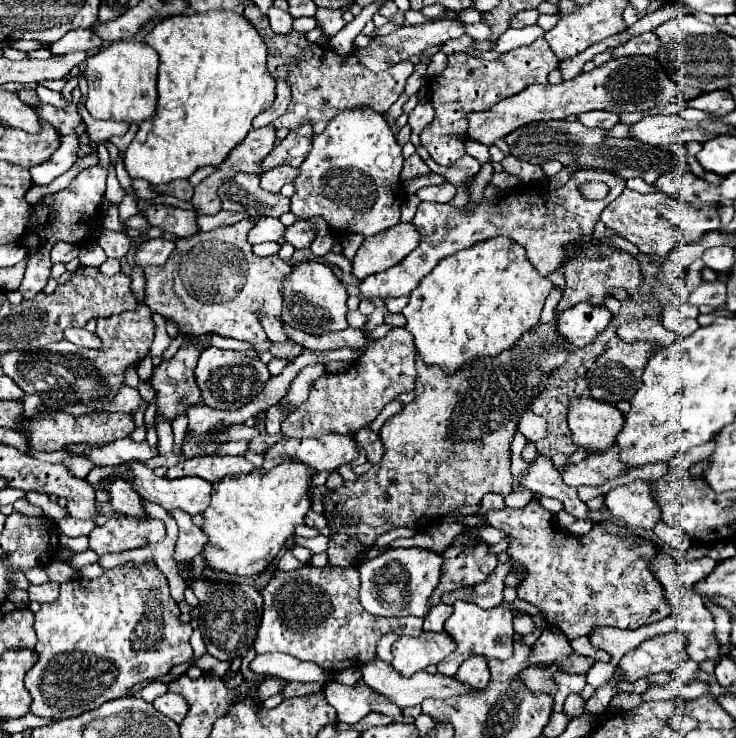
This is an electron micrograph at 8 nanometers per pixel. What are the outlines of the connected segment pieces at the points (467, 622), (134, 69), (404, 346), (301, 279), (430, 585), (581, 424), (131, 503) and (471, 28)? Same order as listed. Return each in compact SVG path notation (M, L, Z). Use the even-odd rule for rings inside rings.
M455 602L451 618L445 622L445 632L455 638L457 650L437 664L437 670L441 674L455 676L463 658L471 654L483 654L487 658L501 658L501 660L511 658L513 654L513 634L515 634L513 632L513 610L507 606L483 610L479 606L473 606L473 602Z
M119 40L103 48L99 54L87 58L87 70L85 78L89 82L89 94L87 94L87 110L93 118L97 120L117 120L117 122L127 122L127 124L141 124L143 120L151 120L155 114L155 104L157 104L157 66L159 66L159 56L157 52L143 44L143 42L127 42Z
M393 328L385 338L373 342L369 350L351 364L349 370L323 374L313 386L313 396L283 420L281 432L287 438L317 438L331 430L355 434L363 426L369 426L381 408L397 394L411 392L415 388L415 376L413 336L405 328Z
M301 262L293 266L291 276L283 284L281 320L285 320L289 326L297 330L317 336L329 330L345 330L347 328L345 314L347 314L347 290L327 264Z
M395 548L379 554L373 560L359 564L361 590L359 600L369 614L375 616L419 616L425 618L431 610L429 598L433 596L441 578L443 556L425 548Z
M575 398L569 404L569 430L573 442L587 452L601 452L615 446L615 436L625 426L625 416L607 402L593 398Z
M115 480L111 486L109 486L109 504L115 512L119 514L125 514L125 516L141 516L141 518L147 518L147 512L143 510L141 506L141 498L135 490L129 488L129 484L125 480Z
M477 22L477 24L467 24L465 34L475 40L489 40L491 30L489 30L489 26L483 26L483 22Z

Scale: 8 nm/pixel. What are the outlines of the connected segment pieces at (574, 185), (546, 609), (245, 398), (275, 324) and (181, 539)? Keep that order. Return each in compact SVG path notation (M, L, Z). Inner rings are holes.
M579 170L571 176L571 180L556 191L549 191L547 189L542 189L537 185L523 185L521 188L517 188L517 192L509 192L509 194L503 194L499 196L497 200L483 200L479 204L477 210L473 212L467 212L465 208L463 210L457 210L453 208L451 204L439 204L439 202L421 202L419 204L419 210L413 218L413 224L417 226L417 230L421 232L421 244L405 258L401 260L399 264L391 266L389 270L385 272L379 272L379 274L373 274L369 278L365 278L361 284L359 284L359 292L363 298L369 298L369 300L387 300L387 298L395 298L395 296L409 296L413 288L417 288L417 284L421 282L421 278L425 274L429 274L439 260L463 250L463 248L469 248L473 246L475 242L481 242L481 240L487 240L487 238L493 238L493 236L507 236L515 242L521 242L521 246L525 246L527 250L527 258L529 262L539 270L541 276L547 276L549 272L553 272L555 268L563 266L567 260L569 260L569 254L563 252L563 246L567 242L577 242L579 236L583 234L593 234L593 224L599 220L601 216L601 210L611 204L621 192L625 190L625 182L621 178L617 178L615 174L611 172L603 172L603 170ZM585 182L605 182L609 186L609 194L603 198L603 200L589 200L581 194L579 186L585 184Z
M531 500L525 508L505 508L505 510L489 510L487 522L493 528L505 530L513 540L509 542L509 556L515 562L521 562L527 570L527 578L517 588L517 596L521 600L529 600L531 604L539 606L545 614L545 620L553 626L559 626L565 636L577 638L577 636L589 636L589 632L595 626L617 626L617 628L629 628L635 630L639 626L663 620L671 614L671 608L665 600L665 592L659 584L659 580L649 570L649 560L653 556L653 546L649 542L641 542L639 546L633 546L629 542L629 532L621 526L615 526L611 522L603 522L593 526L593 530L587 536L575 536L565 530L559 530L553 524L553 518L547 510L541 508L537 500Z
M205 348L199 356L195 368L197 384L201 388L205 406L217 410L239 410L249 404L257 394L263 392L265 382L271 378L267 364L263 364L257 352L235 352L235 350L221 350L221 348Z
M261 316L261 326L263 326L269 340L273 340L273 342L285 342L287 340L287 336L285 336L285 332L281 328L281 322L277 318Z
M173 510L171 514L179 529L177 546L175 546L175 560L189 562L195 554L199 554L205 548L205 542L207 542L205 532L193 524L189 514L185 514L181 510Z

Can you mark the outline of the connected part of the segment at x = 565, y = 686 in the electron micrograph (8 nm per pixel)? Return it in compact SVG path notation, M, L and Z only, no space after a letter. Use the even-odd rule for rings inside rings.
M557 674L555 682L559 688L557 694L553 696L553 712L561 712L565 698L569 694L579 694L587 686L585 674Z

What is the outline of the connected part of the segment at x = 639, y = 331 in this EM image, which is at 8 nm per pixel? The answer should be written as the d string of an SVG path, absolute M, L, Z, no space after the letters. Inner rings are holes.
M641 318L641 320L629 320L617 328L617 336L623 342L655 342L655 348L671 346L677 336L671 330L665 330L659 320L653 318Z

